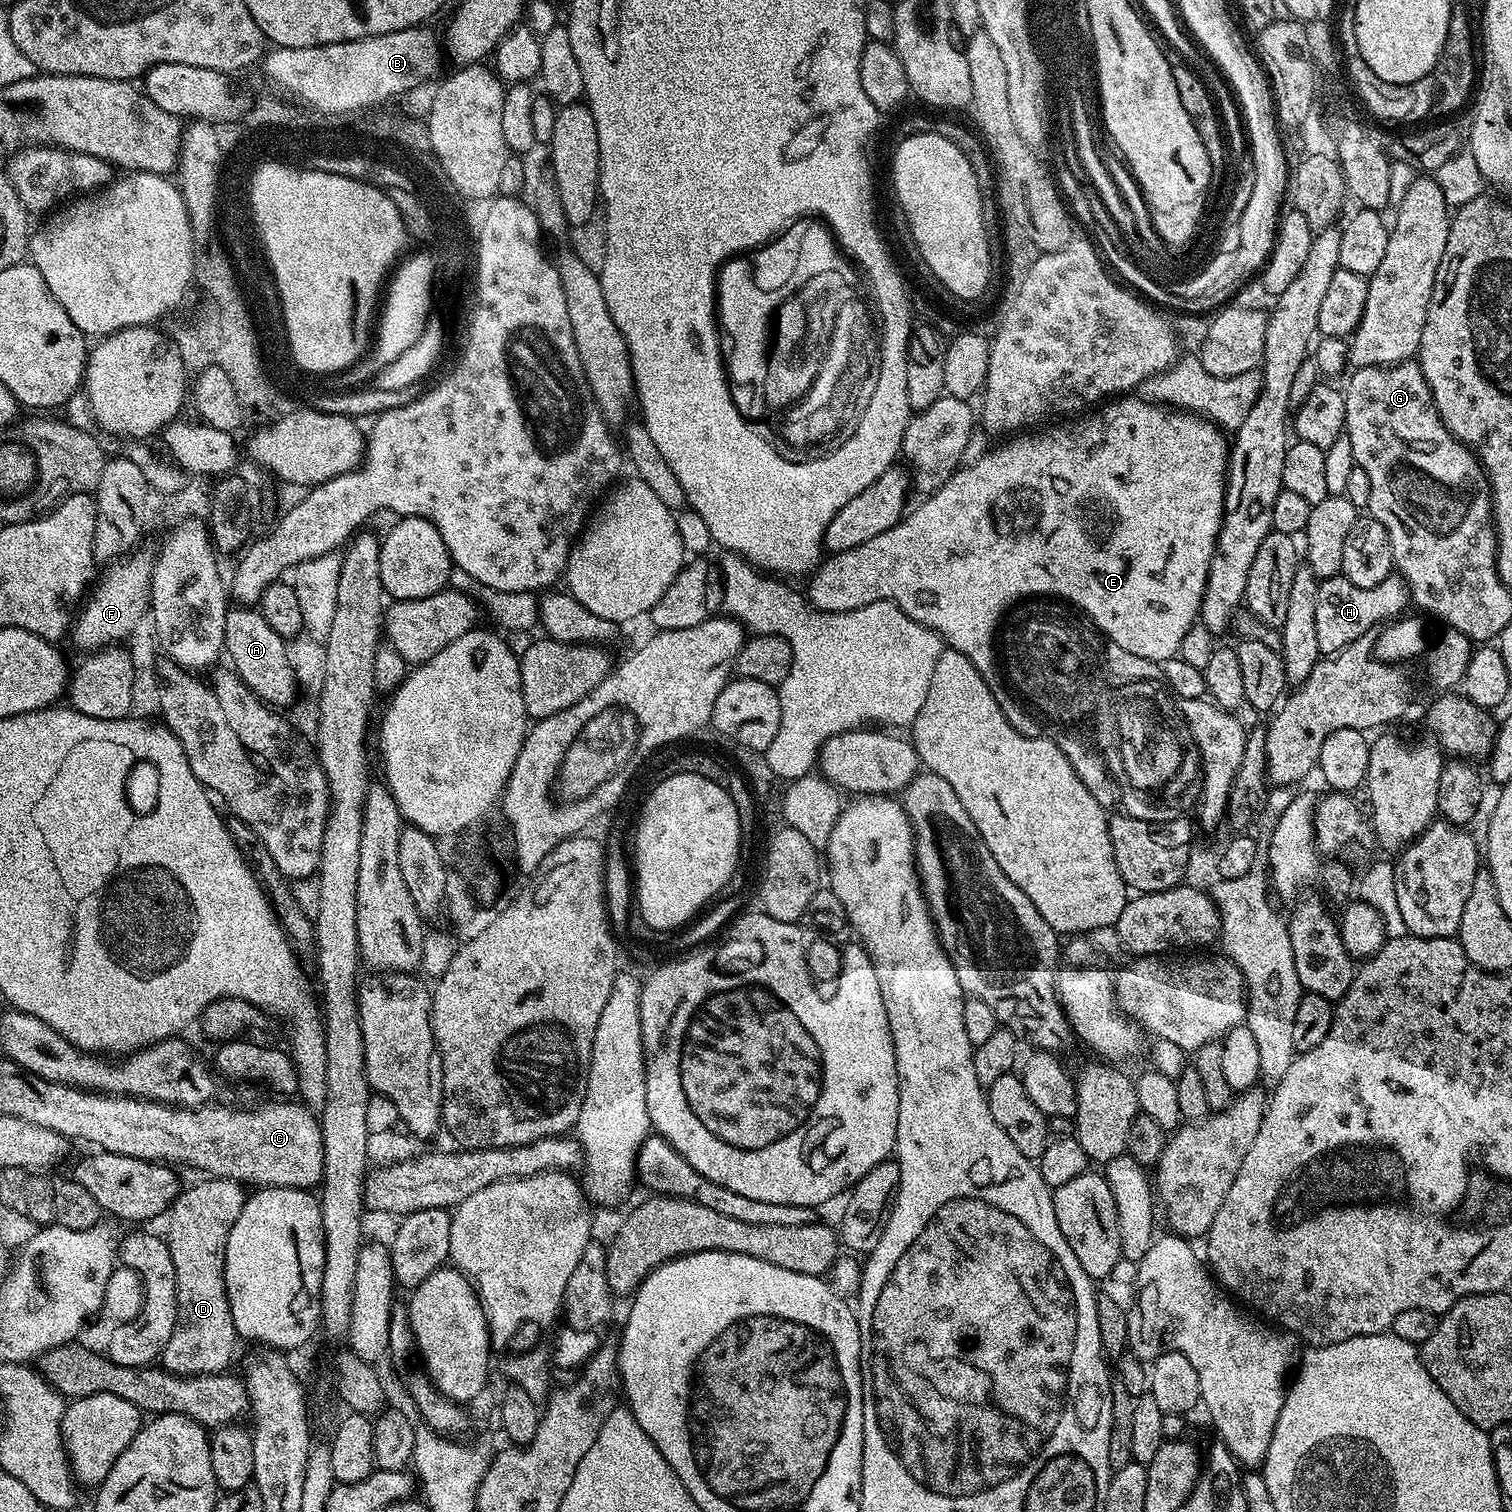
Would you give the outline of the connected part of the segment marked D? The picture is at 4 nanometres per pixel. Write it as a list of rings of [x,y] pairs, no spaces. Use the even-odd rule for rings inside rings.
[[[204,1178],[201,1184],[185,1187],[172,1201],[167,1213],[168,1232],[166,1239],[170,1250],[170,1259],[174,1262],[174,1282],[176,1283],[176,1321],[174,1334],[170,1334],[170,1342],[166,1342],[159,1363],[165,1372],[174,1372],[177,1376],[203,1374],[206,1372],[223,1372],[229,1367],[232,1355],[236,1352],[238,1337],[234,1318],[230,1314],[230,1302],[226,1294],[224,1267],[226,1266],[226,1242],[230,1238],[230,1230],[234,1230],[234,1222],[238,1222],[238,1214],[242,1214],[242,1206],[246,1199],[245,1185],[236,1180],[218,1180]]]

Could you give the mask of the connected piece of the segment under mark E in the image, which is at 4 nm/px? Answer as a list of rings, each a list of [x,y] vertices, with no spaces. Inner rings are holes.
[[[1136,394],[1121,395],[1105,403],[1103,408],[1104,413],[1096,412],[1093,416],[1084,414],[1079,418],[1048,426],[1053,428],[1045,427],[1043,430],[1032,430],[1027,434],[1016,434],[1005,439],[1001,448],[993,447],[974,466],[957,468],[937,492],[921,499],[921,504],[912,513],[909,511],[900,523],[878,534],[878,538],[862,542],[862,546],[854,546],[854,550],[834,552],[821,559],[807,581],[809,584],[806,596],[811,607],[822,612],[849,612],[862,606],[870,606],[879,600],[888,600],[899,606],[910,618],[914,618],[914,622],[937,632],[947,647],[966,654],[966,658],[974,662],[978,674],[982,674],[986,686],[990,686],[992,692],[1000,694],[1009,691],[1010,684],[1001,665],[992,664],[992,659],[995,656],[997,659],[998,656],[997,649],[996,652],[992,649],[992,643],[995,640],[997,643],[998,640],[1000,615],[1023,596],[1061,596],[1062,599],[1077,604],[1105,632],[1108,640],[1118,642],[1122,650],[1130,650],[1130,654],[1138,654],[1138,658],[1163,662],[1175,657],[1182,646],[1182,638],[1186,638],[1186,630],[1190,630],[1190,626],[1197,623],[1204,591],[1208,585],[1210,566],[1216,556],[1216,539],[1220,533],[1220,525],[1224,522],[1224,482],[1228,475],[1230,440],[1229,437],[1228,440],[1224,437],[1227,435],[1211,420],[1205,420],[1203,416],[1187,410],[1169,410],[1153,404],[1151,400],[1142,400]]]

